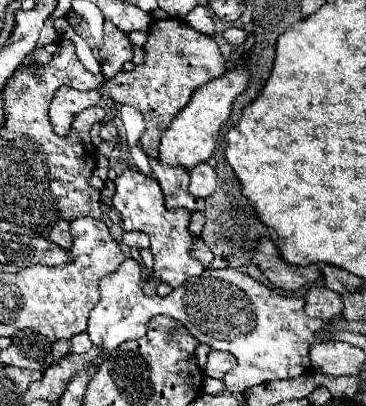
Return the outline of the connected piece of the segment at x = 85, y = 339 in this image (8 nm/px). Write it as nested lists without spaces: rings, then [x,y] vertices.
[[[83,332],[83,334],[75,334],[73,338],[71,338],[71,352],[87,352],[89,348],[91,348],[93,344],[91,344],[91,340],[89,340],[89,336]]]

